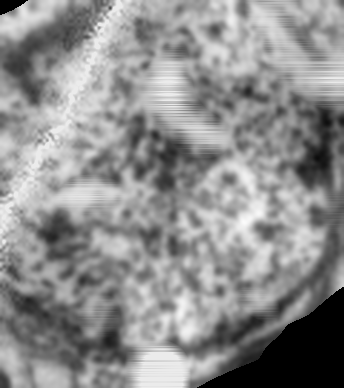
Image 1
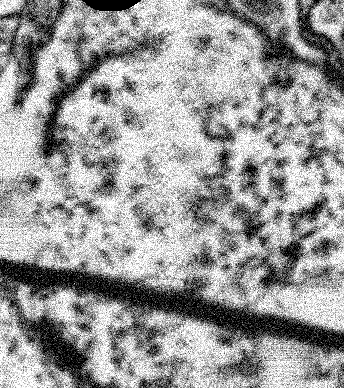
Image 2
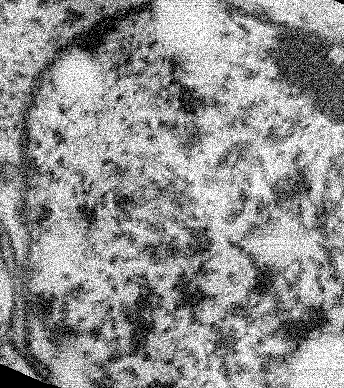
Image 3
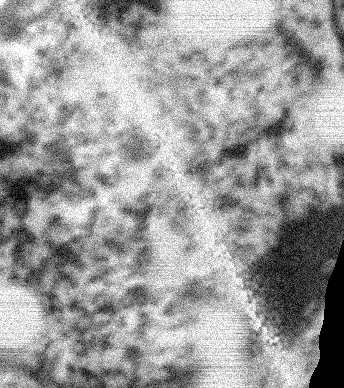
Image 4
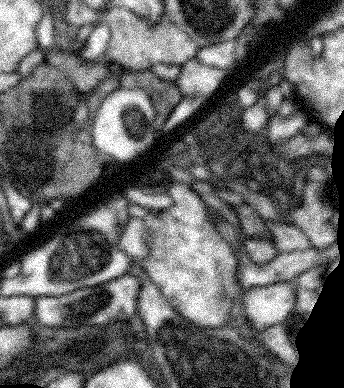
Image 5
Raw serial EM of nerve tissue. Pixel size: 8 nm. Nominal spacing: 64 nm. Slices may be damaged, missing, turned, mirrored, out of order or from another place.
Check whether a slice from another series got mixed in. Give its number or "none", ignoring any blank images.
5

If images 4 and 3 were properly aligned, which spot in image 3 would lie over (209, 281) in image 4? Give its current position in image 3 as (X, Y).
(337, 149)

